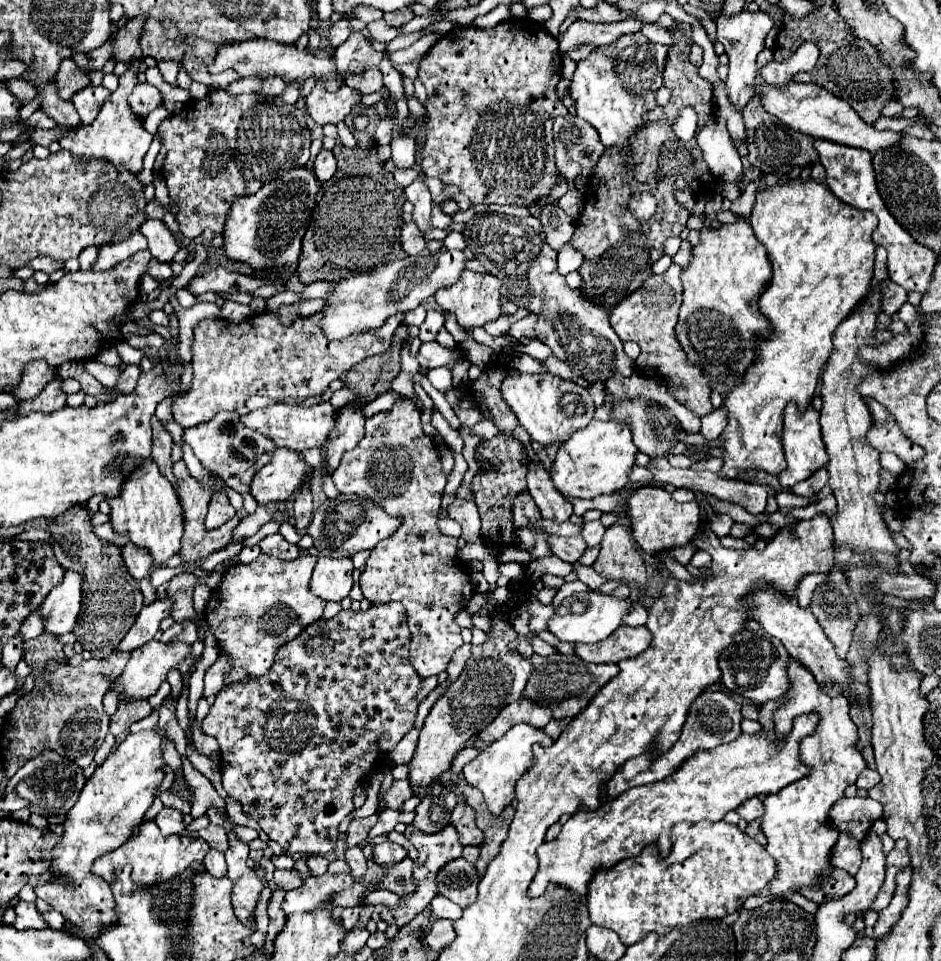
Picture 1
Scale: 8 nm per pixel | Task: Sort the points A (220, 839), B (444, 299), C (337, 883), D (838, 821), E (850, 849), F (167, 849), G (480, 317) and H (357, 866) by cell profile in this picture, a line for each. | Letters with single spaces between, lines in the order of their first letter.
A
B G
C
D
E
F
H

